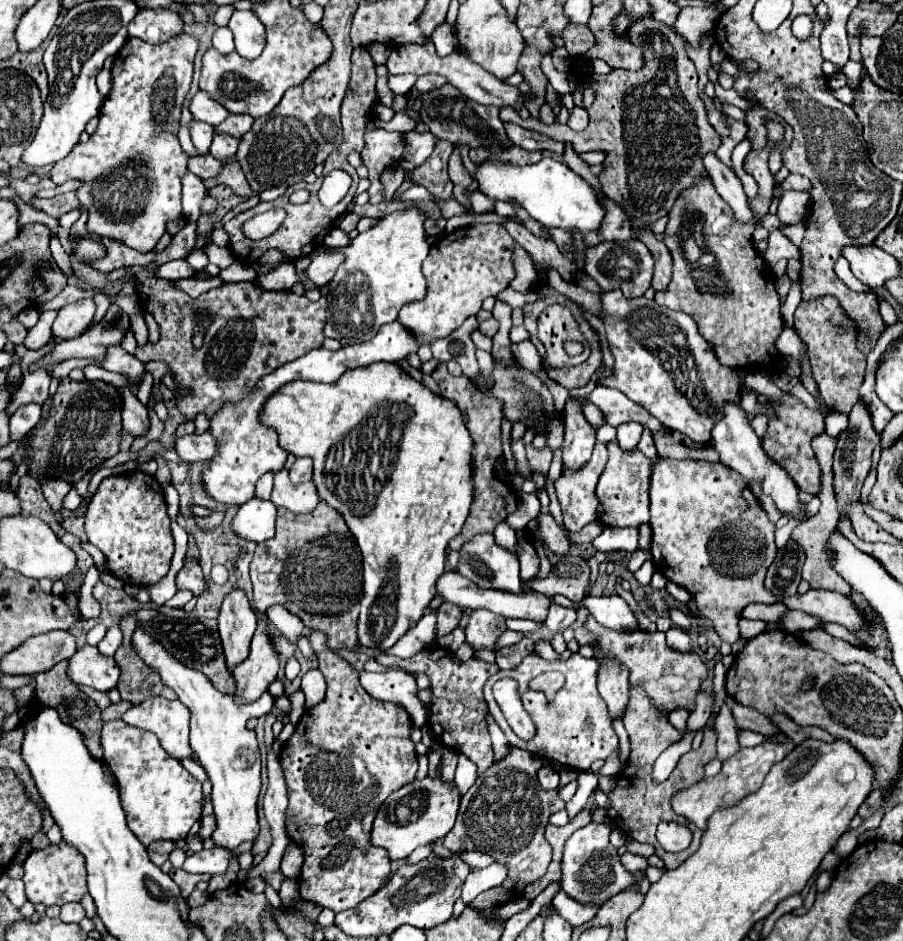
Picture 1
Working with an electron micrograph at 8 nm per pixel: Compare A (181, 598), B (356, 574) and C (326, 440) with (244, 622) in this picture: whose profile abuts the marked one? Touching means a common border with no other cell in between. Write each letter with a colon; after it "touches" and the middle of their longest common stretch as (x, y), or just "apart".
A: apart
B: touches (252, 606)
C: apart

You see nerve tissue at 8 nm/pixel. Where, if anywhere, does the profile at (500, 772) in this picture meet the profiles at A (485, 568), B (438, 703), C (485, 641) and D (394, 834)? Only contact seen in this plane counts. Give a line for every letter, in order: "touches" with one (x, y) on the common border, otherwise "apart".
A: apart
B: touches (486, 769)
C: apart
D: touches (455, 818)

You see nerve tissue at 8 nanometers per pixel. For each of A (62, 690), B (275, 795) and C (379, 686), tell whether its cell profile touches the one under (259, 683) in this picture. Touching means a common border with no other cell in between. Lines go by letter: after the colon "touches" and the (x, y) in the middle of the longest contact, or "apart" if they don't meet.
A: apart
B: apart
C: apart

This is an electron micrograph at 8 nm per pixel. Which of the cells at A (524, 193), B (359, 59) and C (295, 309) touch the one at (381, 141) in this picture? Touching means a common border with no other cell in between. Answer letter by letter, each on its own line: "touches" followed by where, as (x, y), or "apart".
A: apart
B: touches (364, 142)
C: apart

